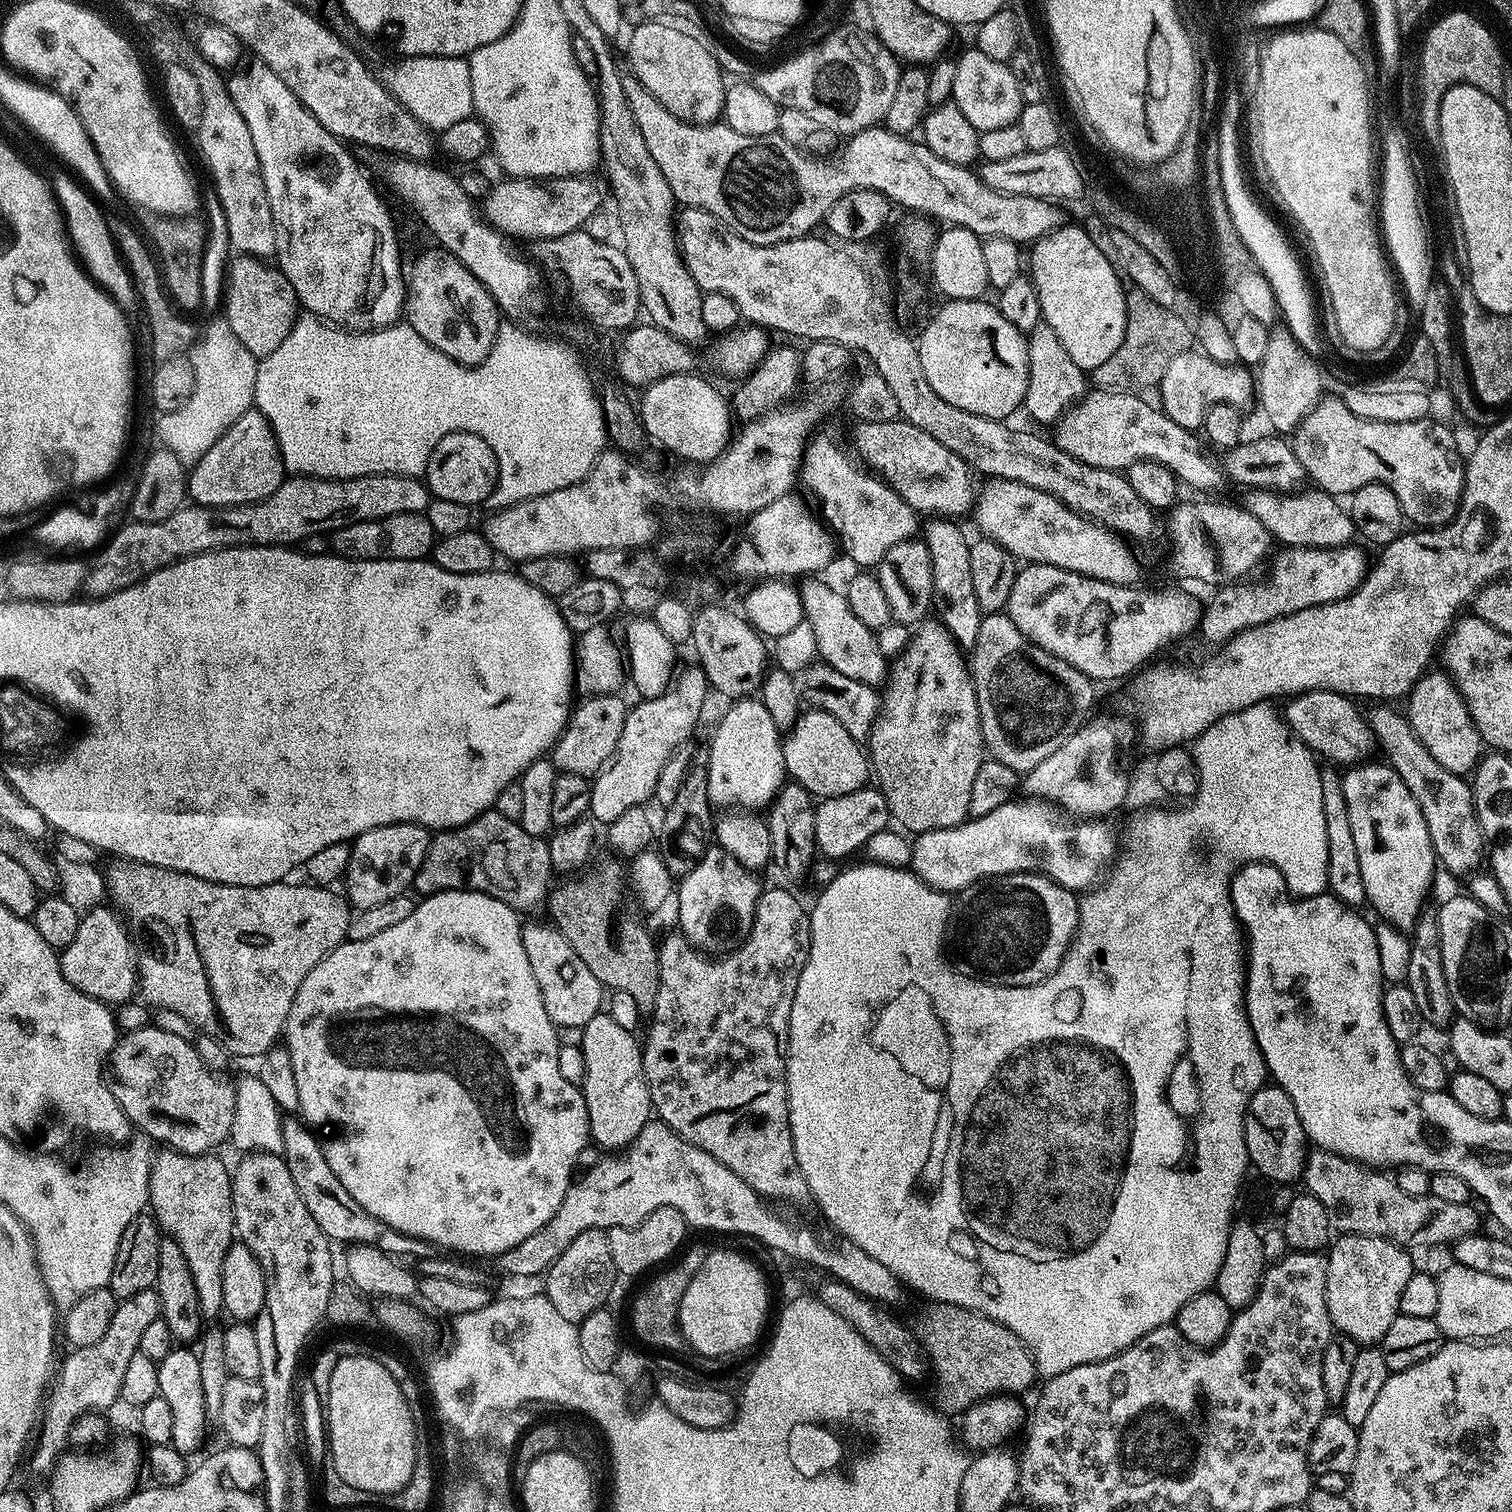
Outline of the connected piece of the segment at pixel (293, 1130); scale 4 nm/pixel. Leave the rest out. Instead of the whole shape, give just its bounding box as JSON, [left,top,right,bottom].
[282,1118,433,1258]

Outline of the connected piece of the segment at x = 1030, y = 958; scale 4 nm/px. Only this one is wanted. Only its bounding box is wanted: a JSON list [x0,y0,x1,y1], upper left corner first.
[946,872,1079,988]

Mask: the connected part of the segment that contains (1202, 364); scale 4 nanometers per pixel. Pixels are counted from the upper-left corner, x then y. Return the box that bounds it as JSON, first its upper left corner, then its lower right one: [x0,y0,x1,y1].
[1158,350,1254,430]

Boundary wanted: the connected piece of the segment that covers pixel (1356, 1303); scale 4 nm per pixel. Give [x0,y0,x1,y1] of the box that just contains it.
[1326,1234,1414,1345]

